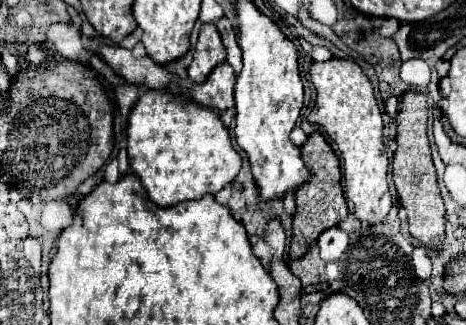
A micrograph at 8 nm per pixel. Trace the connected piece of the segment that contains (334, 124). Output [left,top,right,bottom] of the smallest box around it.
[307,58,391,224]

